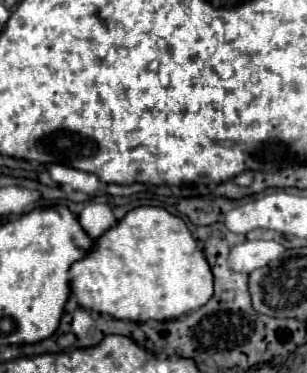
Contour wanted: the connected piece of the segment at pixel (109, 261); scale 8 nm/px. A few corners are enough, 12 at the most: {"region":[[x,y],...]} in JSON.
{"region":[[138,206],[70,268],[82,308],[178,318],[214,292],[180,216]]}

